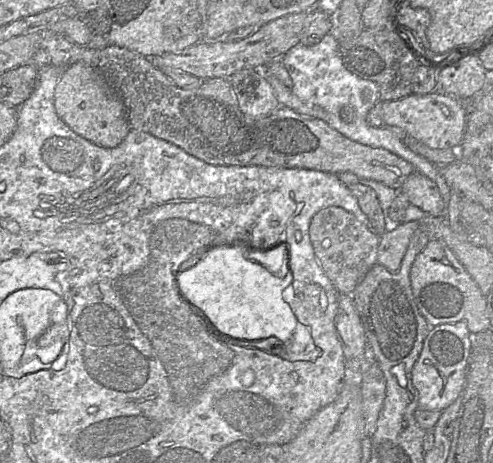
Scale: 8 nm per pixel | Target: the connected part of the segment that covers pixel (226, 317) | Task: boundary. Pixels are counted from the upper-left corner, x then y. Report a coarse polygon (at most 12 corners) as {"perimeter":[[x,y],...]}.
{"perimeter":[[234,244],[177,274],[185,301],[235,339],[290,341],[272,275]]}

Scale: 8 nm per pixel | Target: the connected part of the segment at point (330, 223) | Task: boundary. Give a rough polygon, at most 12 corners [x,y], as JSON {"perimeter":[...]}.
{"perimeter":[[343,208],[317,212],[309,236],[339,294],[377,263],[380,237]]}

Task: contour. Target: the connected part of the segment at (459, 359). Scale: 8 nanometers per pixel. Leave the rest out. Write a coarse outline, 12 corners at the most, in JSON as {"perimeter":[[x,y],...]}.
{"perimeter":[[464,322],[430,328],[412,369],[419,410],[461,395],[473,337]]}

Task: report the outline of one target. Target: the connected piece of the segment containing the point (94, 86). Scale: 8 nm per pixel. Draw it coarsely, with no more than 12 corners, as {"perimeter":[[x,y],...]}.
{"perimeter":[[84,62],[55,88],[58,117],[104,148],[131,131],[123,101]]}

